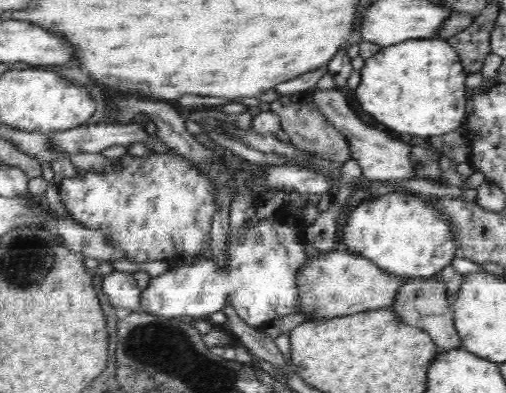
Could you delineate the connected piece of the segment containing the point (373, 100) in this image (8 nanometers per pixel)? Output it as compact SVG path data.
M419 38L402 41L395 45L378 48L377 52L365 60L360 70L360 84L355 91L356 103L367 115L383 124L385 129L398 134L419 135L421 138L436 139L438 135L456 131L466 116L465 78L457 52L447 40Z

